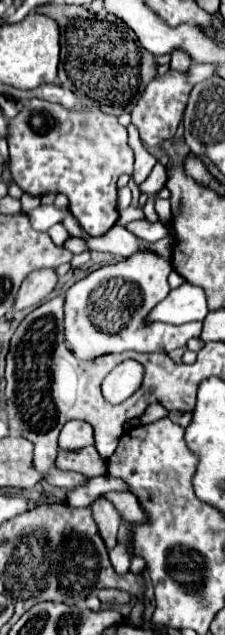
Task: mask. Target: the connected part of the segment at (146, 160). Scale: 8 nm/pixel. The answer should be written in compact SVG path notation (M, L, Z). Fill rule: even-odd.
M133 123L127 127L127 131L129 131L129 145L135 151L135 173L133 173L133 179L135 179L135 183L143 183L149 177L151 169L155 167L157 159L141 143L139 131L137 131L137 127Z

